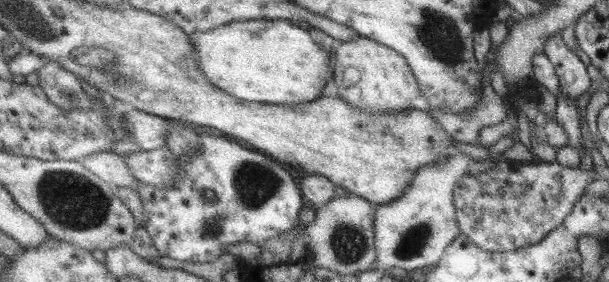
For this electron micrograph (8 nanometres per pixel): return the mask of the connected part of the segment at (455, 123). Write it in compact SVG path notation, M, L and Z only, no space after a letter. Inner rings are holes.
M482 82L482 99L476 107L464 113L446 113L438 109L430 109L430 116L438 120L438 126L454 141L478 144L478 131L482 126L490 126L504 120L506 106L488 82Z

